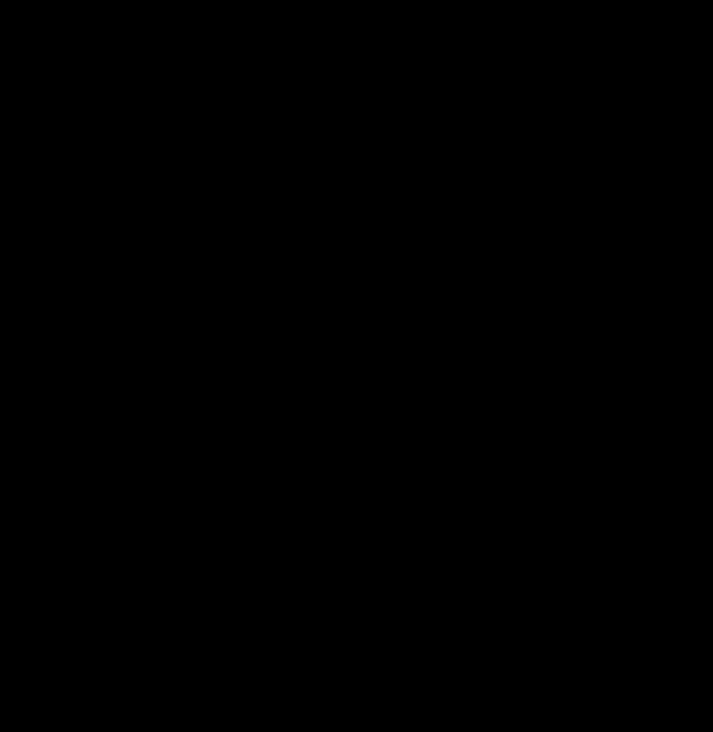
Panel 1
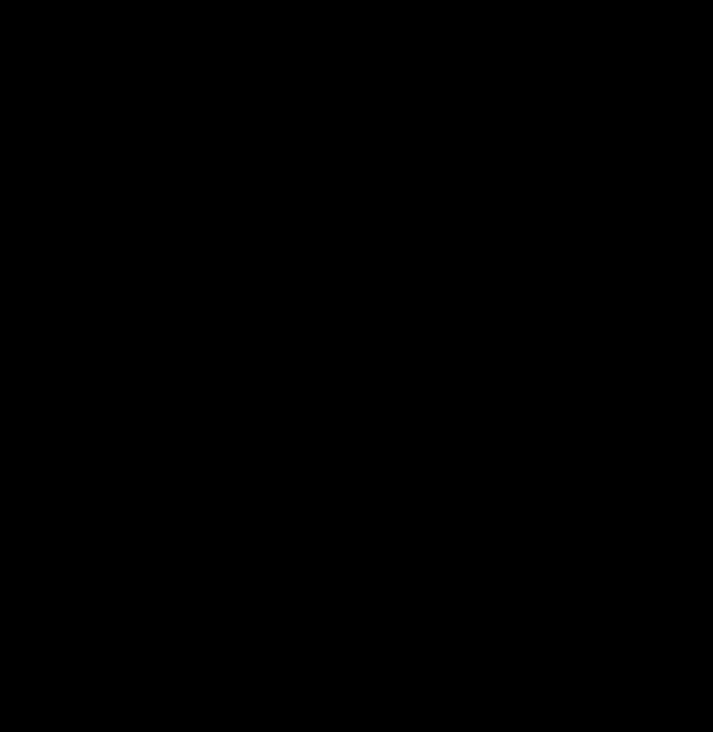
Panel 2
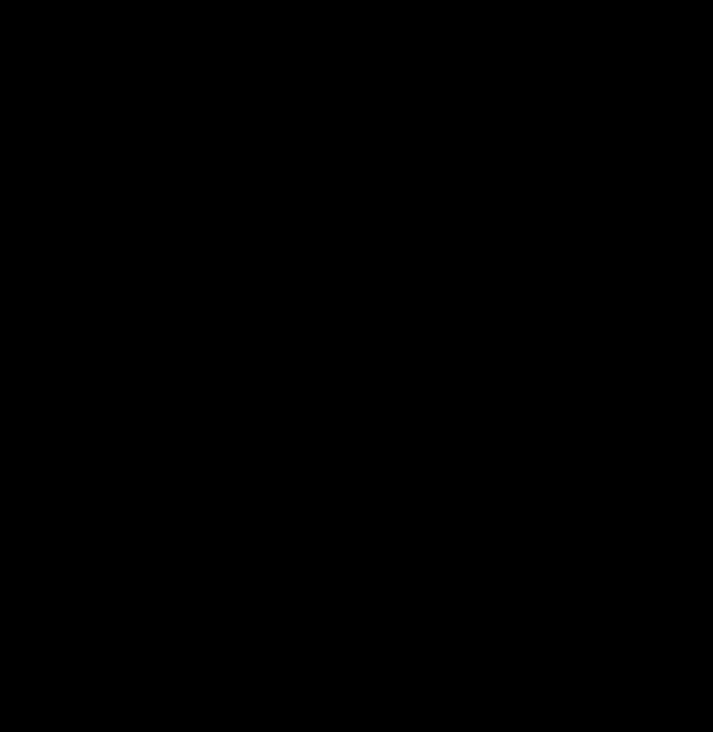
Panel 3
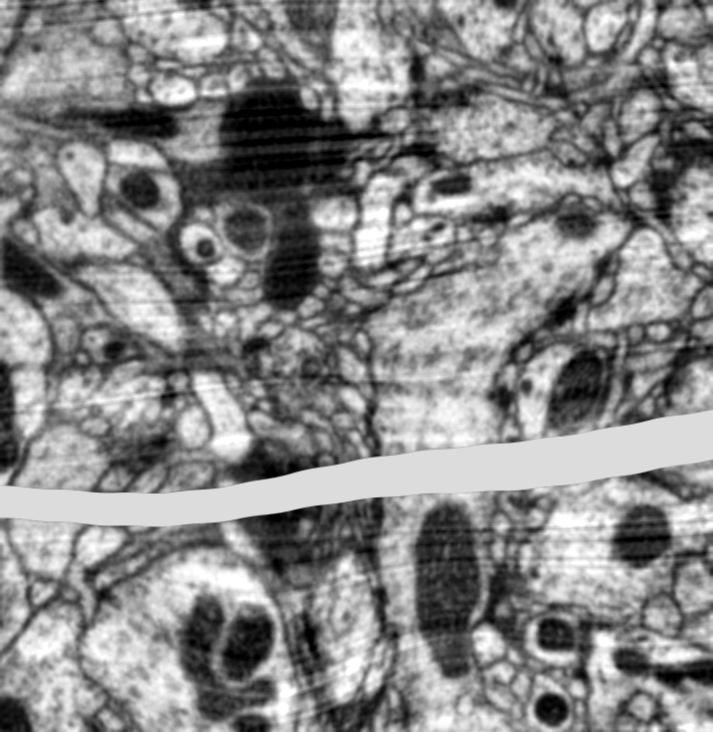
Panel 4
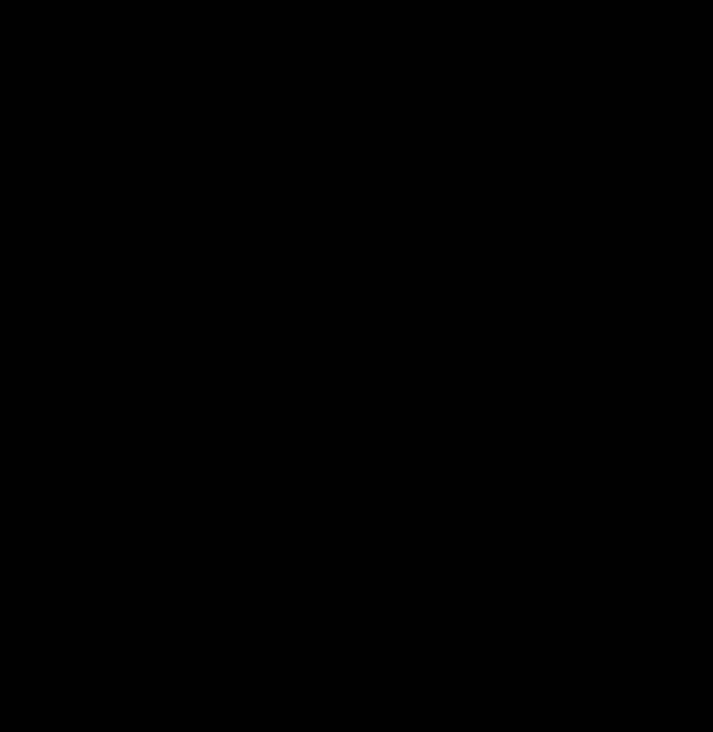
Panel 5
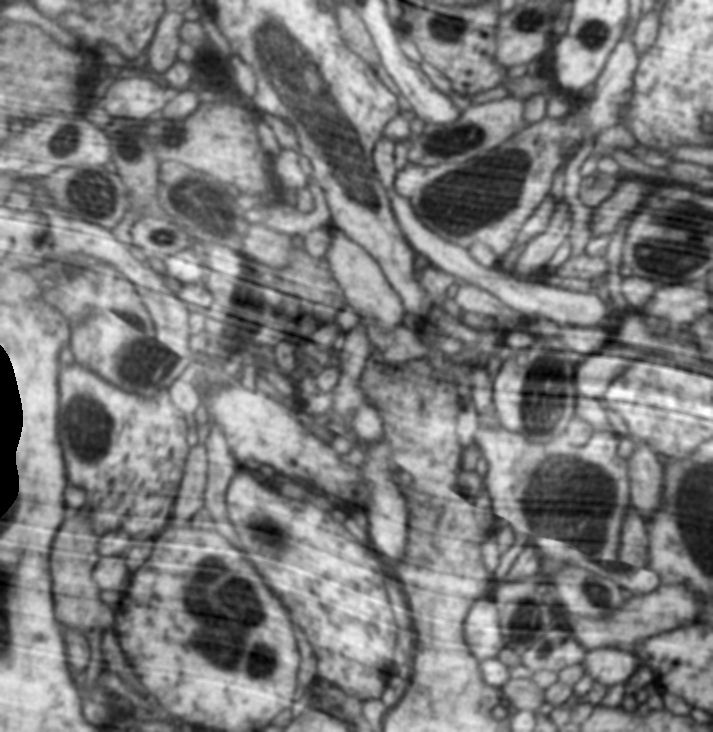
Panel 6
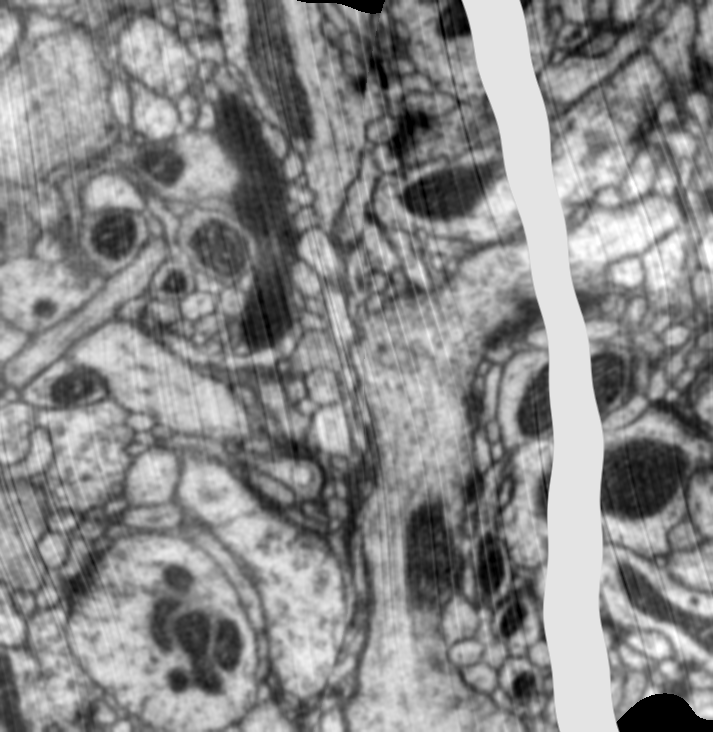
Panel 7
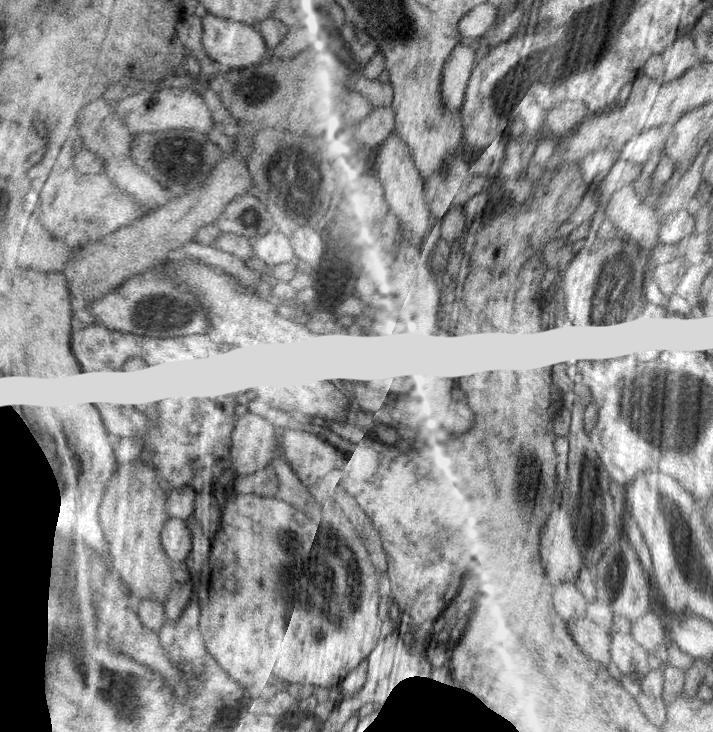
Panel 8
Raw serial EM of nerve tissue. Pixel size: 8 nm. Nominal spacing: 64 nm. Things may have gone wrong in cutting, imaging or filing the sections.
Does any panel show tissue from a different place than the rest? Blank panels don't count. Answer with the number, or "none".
none

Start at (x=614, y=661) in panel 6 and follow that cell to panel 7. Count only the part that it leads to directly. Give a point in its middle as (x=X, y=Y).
(x=654, y=645)

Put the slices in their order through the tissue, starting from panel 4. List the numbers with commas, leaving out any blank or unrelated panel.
4, 7, 8, 6

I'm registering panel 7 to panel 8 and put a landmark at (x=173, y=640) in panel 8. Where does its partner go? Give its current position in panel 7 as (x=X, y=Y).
(x=41, y=633)

